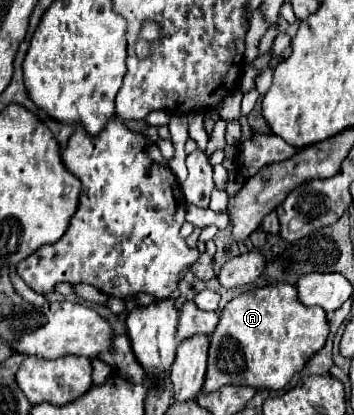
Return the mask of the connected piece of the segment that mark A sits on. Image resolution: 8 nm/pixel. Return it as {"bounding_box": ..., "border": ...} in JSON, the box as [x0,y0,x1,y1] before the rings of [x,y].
{"bounding_box":[203,283,329,393],"border":[[[287,283],[267,285],[253,291],[247,291],[227,303],[225,311],[219,317],[219,325],[211,335],[209,349],[209,367],[203,391],[211,393],[225,385],[249,385],[253,389],[283,389],[295,373],[299,373],[305,363],[323,349],[329,335],[329,323],[321,307],[307,307],[299,301],[297,289]]]}

